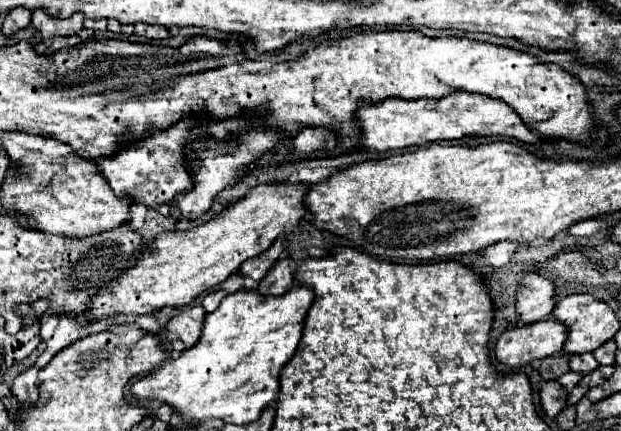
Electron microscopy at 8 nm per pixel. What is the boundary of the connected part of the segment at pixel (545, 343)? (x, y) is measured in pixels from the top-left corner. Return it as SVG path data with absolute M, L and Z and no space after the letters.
M555 318L521 324L501 334L495 354L499 362L507 366L521 366L535 358L547 358L561 352L563 338L567 338L567 326L563 326L563 322L555 322Z

